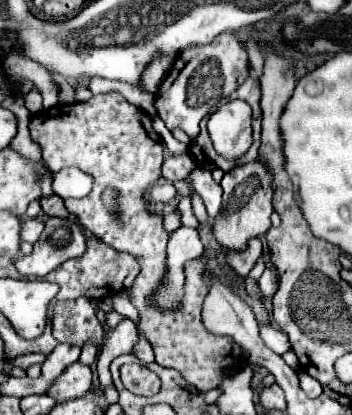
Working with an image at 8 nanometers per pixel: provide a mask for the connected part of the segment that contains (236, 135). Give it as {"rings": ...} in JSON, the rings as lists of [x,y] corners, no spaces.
{"rings":[[[246,101],[220,105],[208,121],[208,133],[218,155],[240,159],[252,145],[252,109]]]}

